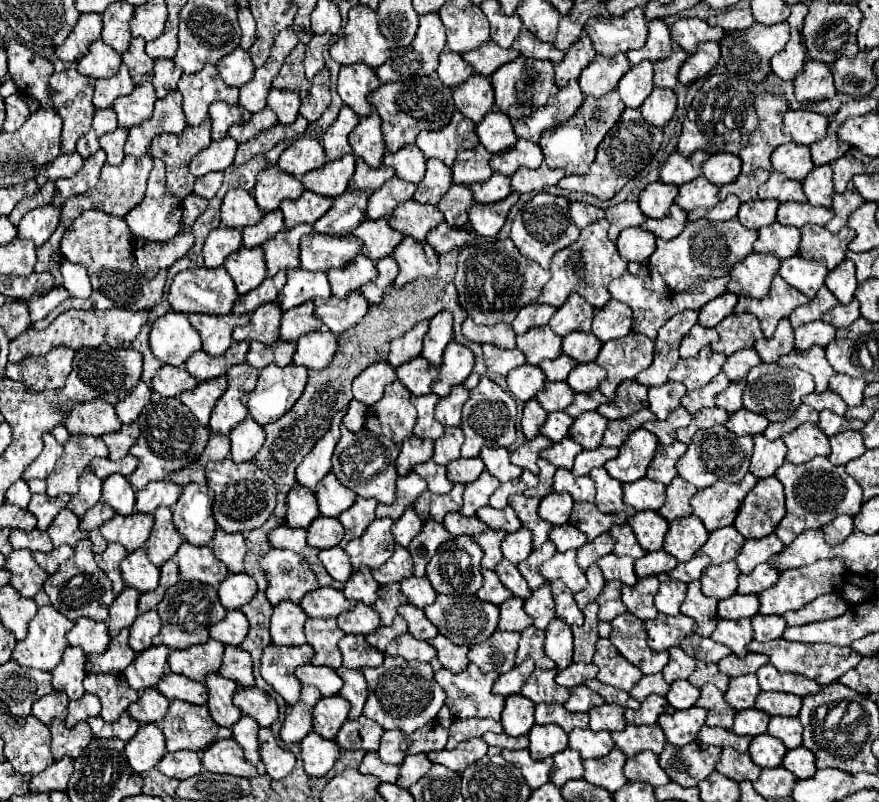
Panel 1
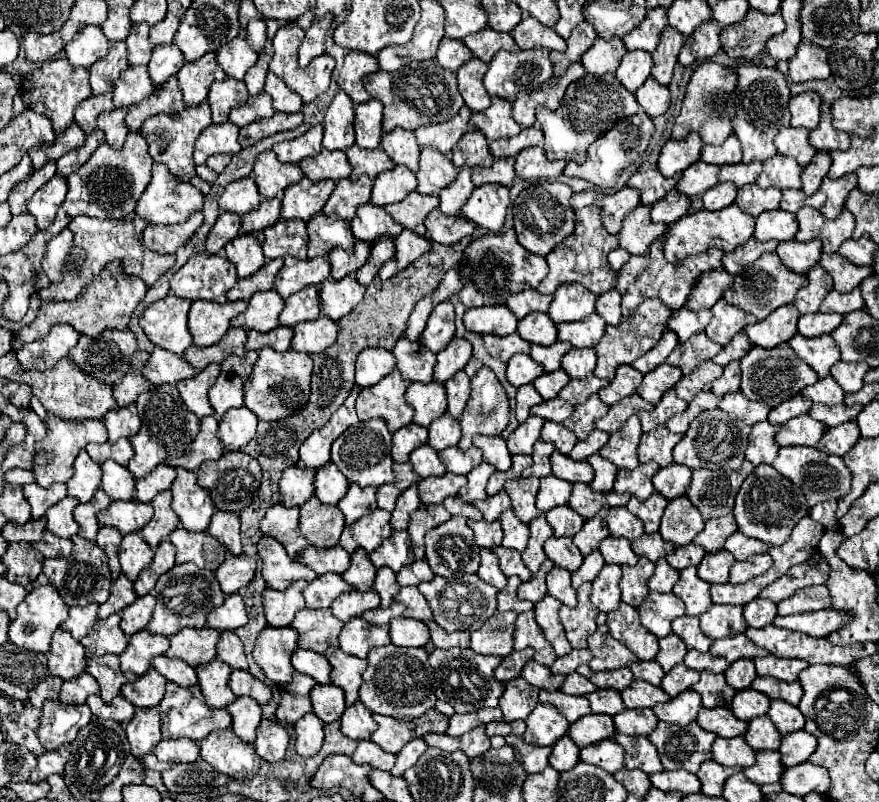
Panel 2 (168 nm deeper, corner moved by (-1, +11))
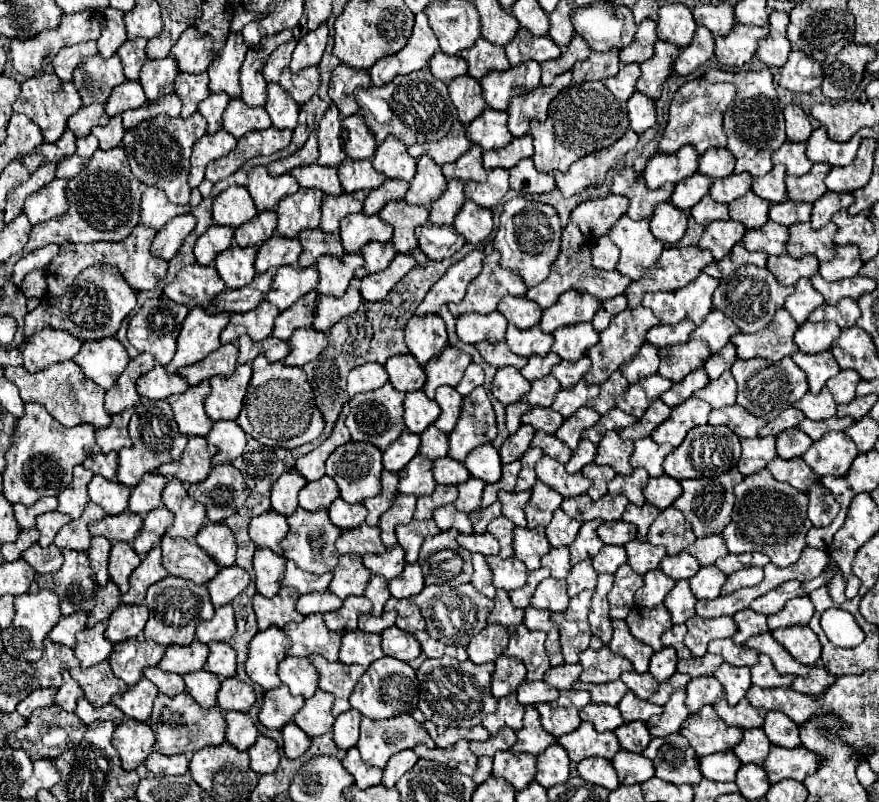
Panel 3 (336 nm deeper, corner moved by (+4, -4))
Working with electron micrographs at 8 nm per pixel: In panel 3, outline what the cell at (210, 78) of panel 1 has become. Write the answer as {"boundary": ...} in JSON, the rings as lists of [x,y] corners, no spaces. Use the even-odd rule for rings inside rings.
{"boundary":[[[180,72],[174,80],[174,92],[176,96],[182,100],[182,118],[192,116],[198,110],[200,100],[204,100],[206,96],[210,96],[208,90],[208,74],[200,72],[200,74],[184,74]]]}

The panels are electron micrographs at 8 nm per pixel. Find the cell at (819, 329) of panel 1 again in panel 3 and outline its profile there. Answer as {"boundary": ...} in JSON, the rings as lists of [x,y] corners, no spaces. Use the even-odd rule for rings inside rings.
{"boundary":[[[806,322],[796,330],[794,342],[796,342],[800,352],[816,354],[816,352],[830,350],[832,342],[838,336],[840,336],[840,328],[834,322],[816,322],[816,324],[814,322]]]}

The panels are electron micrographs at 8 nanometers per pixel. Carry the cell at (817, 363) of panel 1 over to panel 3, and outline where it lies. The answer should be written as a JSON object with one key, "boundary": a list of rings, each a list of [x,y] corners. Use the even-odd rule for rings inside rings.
{"boundary":[[[828,350],[826,352],[818,352],[818,354],[794,352],[792,360],[806,372],[812,394],[818,394],[822,390],[822,386],[826,384],[826,380],[840,372],[832,352],[828,352]]]}

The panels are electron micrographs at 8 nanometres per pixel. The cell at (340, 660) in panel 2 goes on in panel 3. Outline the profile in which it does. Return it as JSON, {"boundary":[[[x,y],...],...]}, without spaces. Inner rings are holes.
{"boundary":[[[310,656],[312,664],[316,666],[316,670],[320,672],[320,690],[322,692],[330,692],[336,696],[334,700],[334,716],[340,716],[344,712],[348,712],[352,706],[348,702],[356,682],[360,680],[360,676],[366,672],[362,666],[346,666],[342,662],[328,662],[322,656]]]}

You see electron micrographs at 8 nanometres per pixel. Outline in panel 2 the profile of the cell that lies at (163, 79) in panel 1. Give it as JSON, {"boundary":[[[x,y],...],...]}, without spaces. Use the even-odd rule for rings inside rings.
{"boundary":[[[163,45],[163,47],[155,47],[151,53],[151,61],[149,61],[149,75],[153,79],[153,85],[163,85],[171,75],[177,75],[179,69],[183,67],[185,59],[183,53],[179,51],[177,45]]]}

